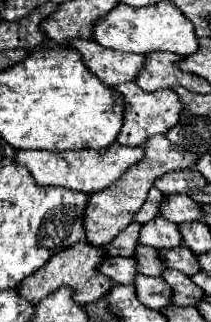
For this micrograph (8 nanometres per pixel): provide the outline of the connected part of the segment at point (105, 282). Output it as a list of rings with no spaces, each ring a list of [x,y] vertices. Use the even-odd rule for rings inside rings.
[[[85,241],[67,247],[65,251],[61,251],[61,255],[55,255],[45,267],[41,267],[39,271],[35,271],[33,275],[29,275],[29,279],[23,279],[19,285],[19,293],[23,299],[27,299],[29,303],[39,303],[43,297],[55,293],[59,287],[69,287],[73,289],[73,299],[79,305],[87,305],[93,303],[97,299],[101,299],[103,295],[109,293],[109,287],[113,283],[109,283],[109,279],[105,279],[103,275],[97,275],[97,263],[101,261],[101,257],[105,257],[103,249],[97,249]]]

